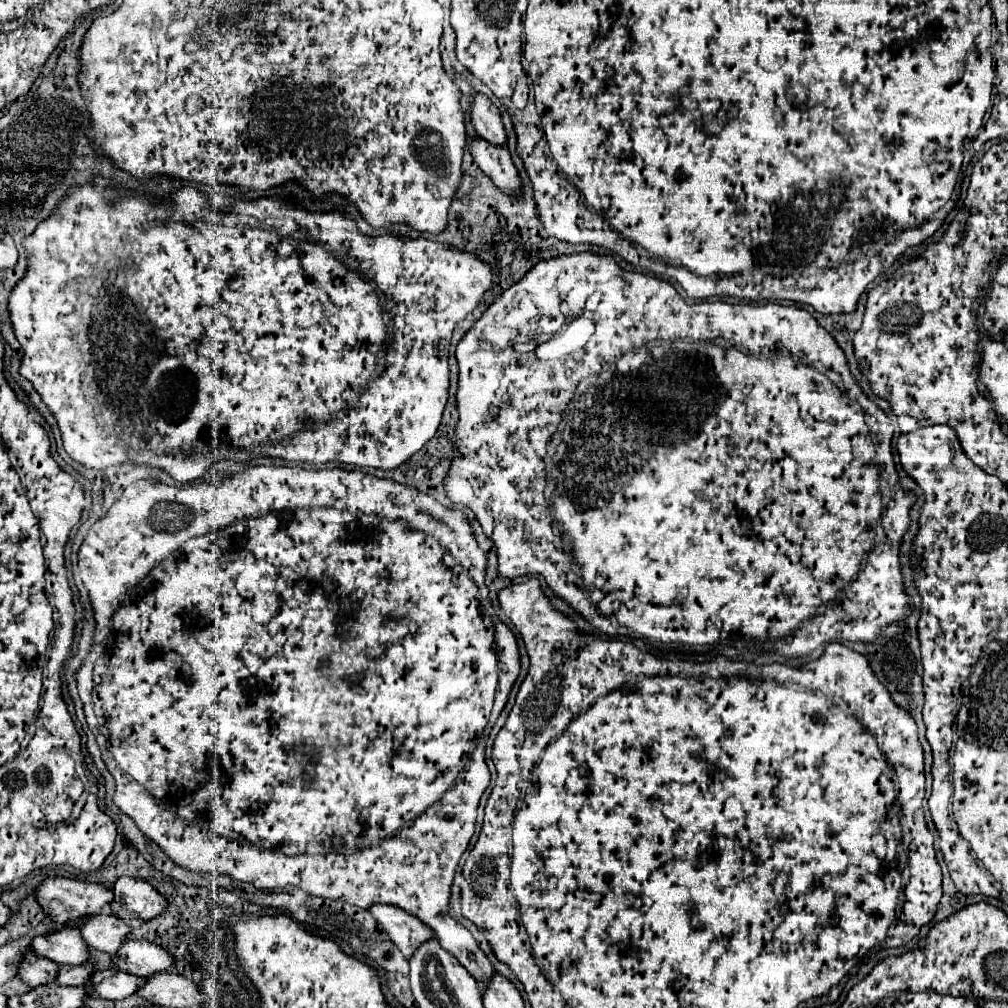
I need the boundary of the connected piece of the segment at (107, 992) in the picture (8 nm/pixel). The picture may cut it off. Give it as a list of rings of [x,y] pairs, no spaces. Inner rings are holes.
[[[103,970],[93,974],[91,984],[95,986],[95,992],[89,992],[93,998],[125,1000],[131,994],[135,994],[141,984],[145,984],[145,978],[121,970]]]

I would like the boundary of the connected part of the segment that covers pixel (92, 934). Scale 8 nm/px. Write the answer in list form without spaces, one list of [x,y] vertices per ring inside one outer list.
[[[91,916],[81,928],[83,940],[105,954],[115,954],[129,936],[129,926],[117,916]]]

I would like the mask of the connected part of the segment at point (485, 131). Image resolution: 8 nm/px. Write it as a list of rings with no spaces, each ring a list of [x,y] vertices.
[[[477,94],[473,98],[473,110],[471,110],[471,120],[481,138],[485,138],[491,144],[505,146],[507,144],[507,134],[501,122],[499,108],[491,104],[491,100],[483,94]]]

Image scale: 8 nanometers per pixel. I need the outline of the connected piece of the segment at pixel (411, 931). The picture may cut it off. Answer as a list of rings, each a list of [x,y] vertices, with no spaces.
[[[371,906],[369,912],[385,928],[393,944],[407,960],[411,960],[417,946],[421,946],[429,938],[435,938],[433,930],[425,922],[413,918],[405,910],[397,910],[397,906]]]

